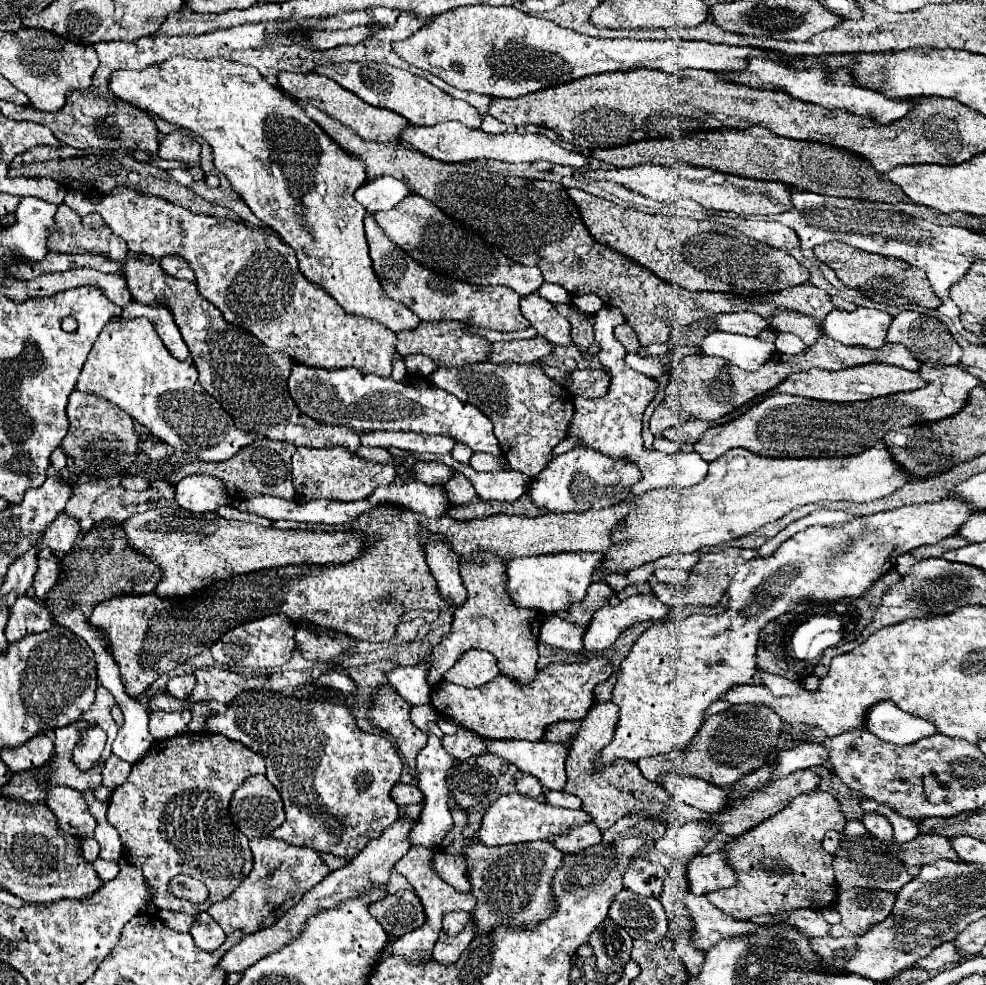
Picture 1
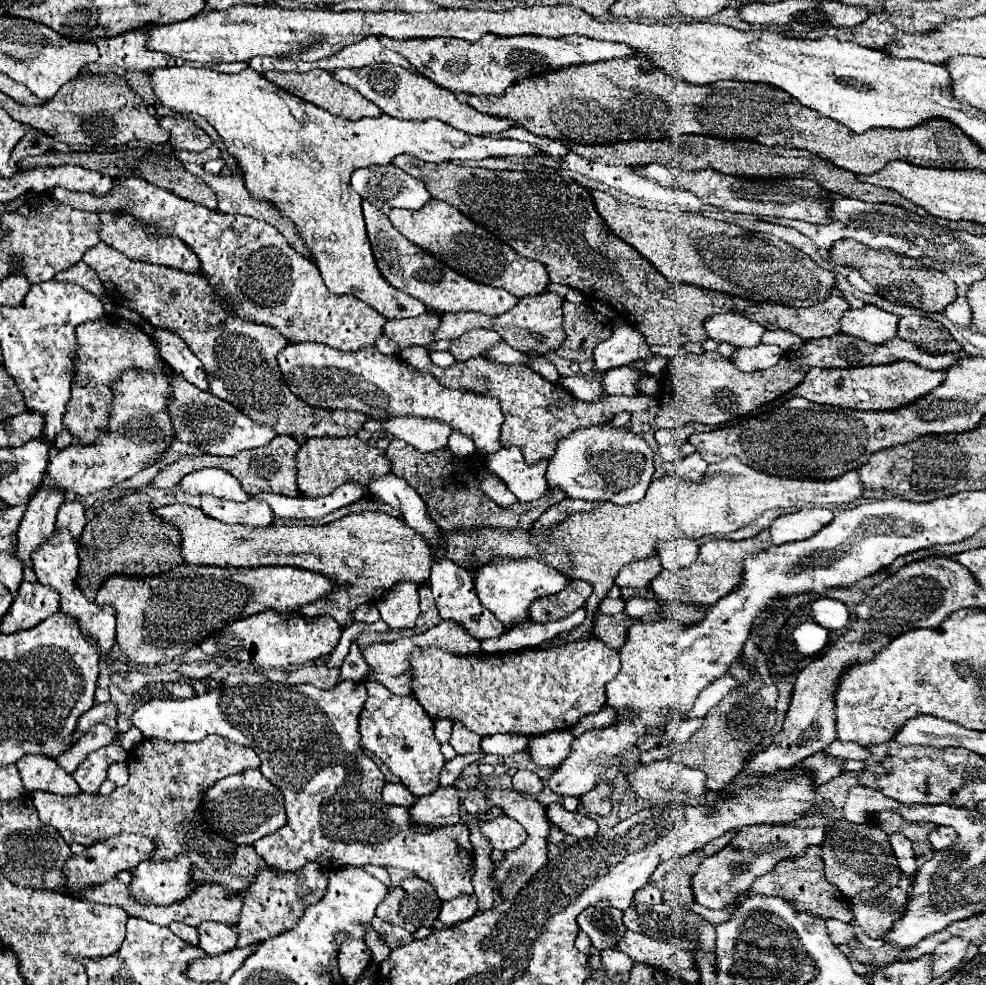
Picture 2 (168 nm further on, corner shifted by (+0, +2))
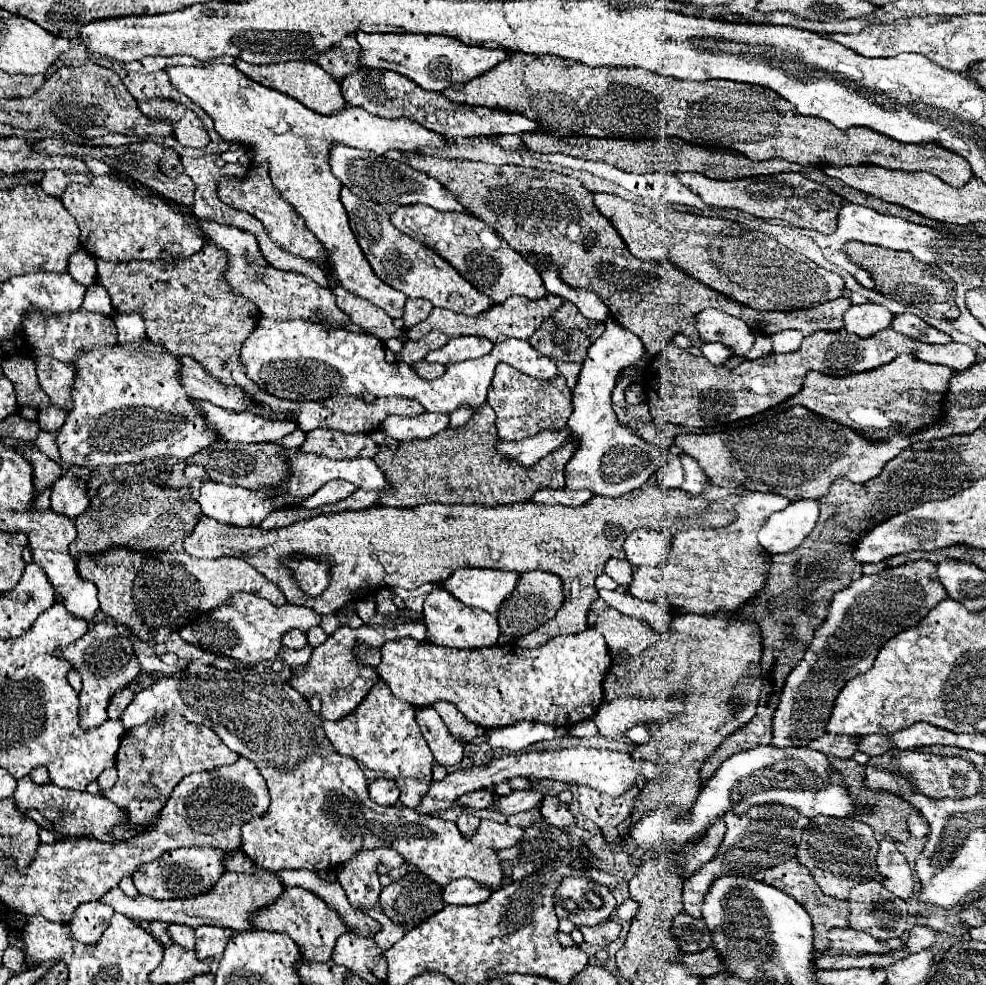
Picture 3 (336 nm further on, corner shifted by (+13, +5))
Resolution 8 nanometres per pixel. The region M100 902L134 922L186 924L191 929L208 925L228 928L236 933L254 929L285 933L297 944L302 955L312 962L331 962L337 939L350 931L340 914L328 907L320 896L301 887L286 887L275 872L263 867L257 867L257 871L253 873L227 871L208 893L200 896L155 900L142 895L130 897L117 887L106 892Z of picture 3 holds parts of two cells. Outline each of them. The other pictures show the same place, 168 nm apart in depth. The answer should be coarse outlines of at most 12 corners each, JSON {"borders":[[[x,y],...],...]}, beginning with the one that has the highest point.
{"borders":[[[276,873],[223,874],[186,899],[100,898],[136,921],[254,931],[252,916],[286,888]],[[301,887],[284,888],[252,916],[256,930],[287,934],[312,962],[331,962],[350,931]]]}

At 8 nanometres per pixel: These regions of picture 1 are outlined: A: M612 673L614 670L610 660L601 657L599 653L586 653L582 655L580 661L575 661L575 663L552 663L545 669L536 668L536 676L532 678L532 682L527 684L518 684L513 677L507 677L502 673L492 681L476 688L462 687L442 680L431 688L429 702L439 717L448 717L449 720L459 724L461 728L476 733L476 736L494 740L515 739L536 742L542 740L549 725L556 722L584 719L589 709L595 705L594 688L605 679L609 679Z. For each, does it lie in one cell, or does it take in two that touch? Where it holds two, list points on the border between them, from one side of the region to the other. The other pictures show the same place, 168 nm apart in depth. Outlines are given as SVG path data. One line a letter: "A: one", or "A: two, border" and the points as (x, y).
A: one

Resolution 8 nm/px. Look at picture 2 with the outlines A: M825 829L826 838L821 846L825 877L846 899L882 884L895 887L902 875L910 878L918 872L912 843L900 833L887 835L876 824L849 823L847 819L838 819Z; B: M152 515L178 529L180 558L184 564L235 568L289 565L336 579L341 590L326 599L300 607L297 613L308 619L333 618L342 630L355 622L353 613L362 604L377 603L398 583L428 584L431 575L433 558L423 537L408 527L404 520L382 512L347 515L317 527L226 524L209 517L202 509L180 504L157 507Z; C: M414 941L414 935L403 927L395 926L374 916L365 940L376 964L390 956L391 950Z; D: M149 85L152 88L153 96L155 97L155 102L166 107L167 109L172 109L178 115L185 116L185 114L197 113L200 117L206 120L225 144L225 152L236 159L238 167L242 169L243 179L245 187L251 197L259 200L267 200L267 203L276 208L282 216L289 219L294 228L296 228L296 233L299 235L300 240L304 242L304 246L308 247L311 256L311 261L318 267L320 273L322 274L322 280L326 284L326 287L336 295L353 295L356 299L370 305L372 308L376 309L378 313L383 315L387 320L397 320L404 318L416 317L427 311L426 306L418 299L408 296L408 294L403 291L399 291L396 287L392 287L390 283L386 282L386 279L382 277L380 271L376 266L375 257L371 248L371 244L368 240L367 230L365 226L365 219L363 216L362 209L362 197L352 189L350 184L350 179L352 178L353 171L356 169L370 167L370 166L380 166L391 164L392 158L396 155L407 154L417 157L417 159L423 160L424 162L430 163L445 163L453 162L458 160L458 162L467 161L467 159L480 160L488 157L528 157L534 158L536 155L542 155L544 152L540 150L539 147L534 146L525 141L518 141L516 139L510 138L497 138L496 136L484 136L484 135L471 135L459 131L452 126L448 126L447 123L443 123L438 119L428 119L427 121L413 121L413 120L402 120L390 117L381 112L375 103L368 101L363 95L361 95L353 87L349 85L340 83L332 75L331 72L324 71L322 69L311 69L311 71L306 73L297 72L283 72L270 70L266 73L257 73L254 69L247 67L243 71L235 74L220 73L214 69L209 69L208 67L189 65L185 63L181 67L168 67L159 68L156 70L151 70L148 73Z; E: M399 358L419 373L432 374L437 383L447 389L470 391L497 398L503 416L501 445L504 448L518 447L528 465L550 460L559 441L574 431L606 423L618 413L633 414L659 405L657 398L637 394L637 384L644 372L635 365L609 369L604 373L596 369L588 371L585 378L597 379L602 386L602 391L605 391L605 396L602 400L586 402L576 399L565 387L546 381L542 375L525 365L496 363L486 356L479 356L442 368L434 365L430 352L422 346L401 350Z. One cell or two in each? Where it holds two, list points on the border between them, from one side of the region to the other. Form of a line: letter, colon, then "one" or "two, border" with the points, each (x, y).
A: two, border (889, 835), (887, 839), (903, 874)
B: one
C: two, border (371, 925), (380, 938), (390, 950)
D: two, border (263, 74), (281, 88), (343, 118), (357, 120), (362, 117), (375, 117), (381, 112)
E: two, border (636, 394), (620, 395), (605, 395)

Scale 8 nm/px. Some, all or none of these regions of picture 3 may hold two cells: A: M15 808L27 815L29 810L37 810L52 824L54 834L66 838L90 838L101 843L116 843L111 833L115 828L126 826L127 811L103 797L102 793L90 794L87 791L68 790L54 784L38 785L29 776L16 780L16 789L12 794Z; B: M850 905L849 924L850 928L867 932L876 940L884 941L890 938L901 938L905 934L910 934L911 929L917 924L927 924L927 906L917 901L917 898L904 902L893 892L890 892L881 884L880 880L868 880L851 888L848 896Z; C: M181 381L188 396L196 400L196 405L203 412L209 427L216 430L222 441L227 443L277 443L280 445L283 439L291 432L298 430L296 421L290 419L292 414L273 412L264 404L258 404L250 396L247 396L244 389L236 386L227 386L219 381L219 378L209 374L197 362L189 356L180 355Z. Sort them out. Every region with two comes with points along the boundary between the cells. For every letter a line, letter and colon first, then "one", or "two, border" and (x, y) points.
A: one
B: one
C: two, border (196, 401), (208, 400), (224, 409), (250, 411), (267, 419), (288, 418)

